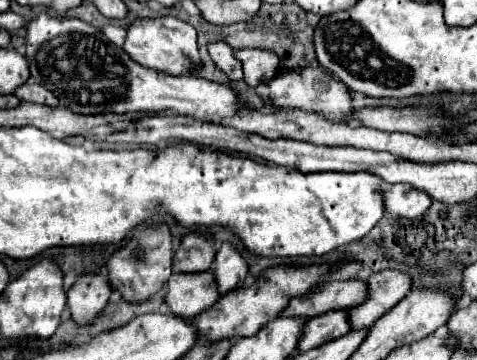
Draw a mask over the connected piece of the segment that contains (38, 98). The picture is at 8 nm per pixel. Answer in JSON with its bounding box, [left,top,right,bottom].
[16,82,58,106]

